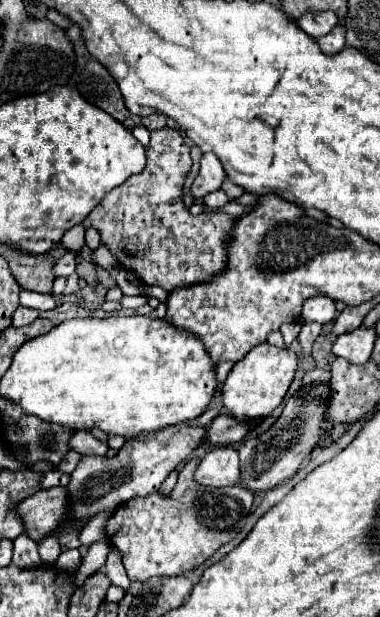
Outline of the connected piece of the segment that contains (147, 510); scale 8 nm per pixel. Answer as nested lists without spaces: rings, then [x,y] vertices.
[[[193,457],[185,463],[185,467],[179,471],[179,481],[175,489],[165,497],[161,493],[153,493],[147,497],[131,499],[129,503],[123,503],[113,511],[113,515],[107,521],[107,543],[121,553],[125,571],[131,581],[145,583],[151,577],[177,577],[185,575],[187,571],[197,569],[205,559],[209,559],[219,547],[229,543],[245,525],[251,505],[253,505],[253,493],[247,491],[241,485],[235,487],[201,487],[193,479],[193,471],[201,459]]]

